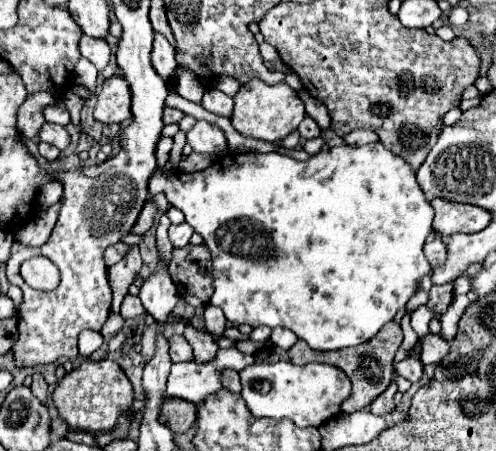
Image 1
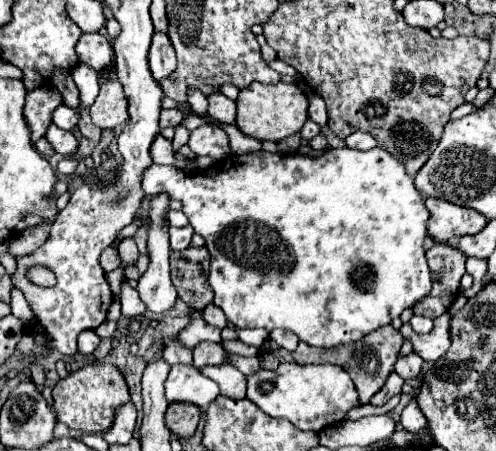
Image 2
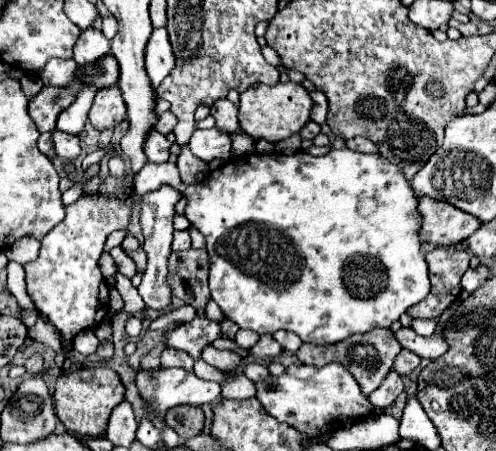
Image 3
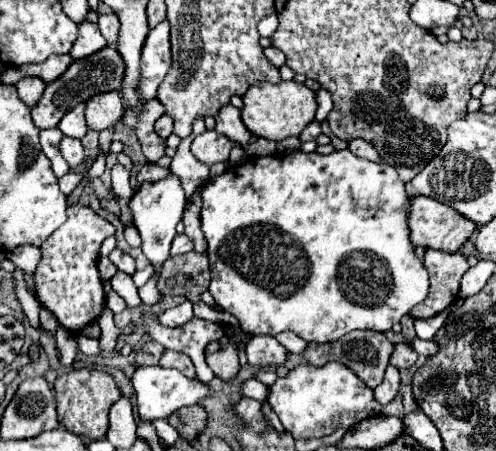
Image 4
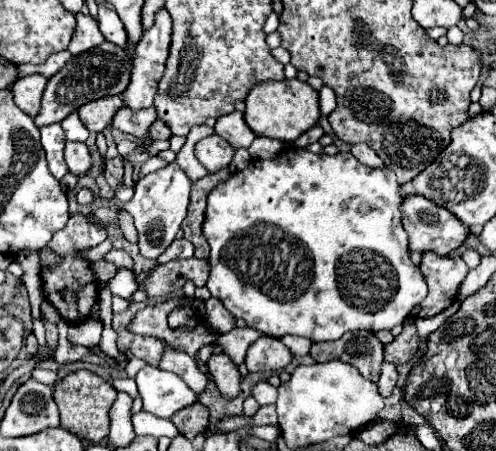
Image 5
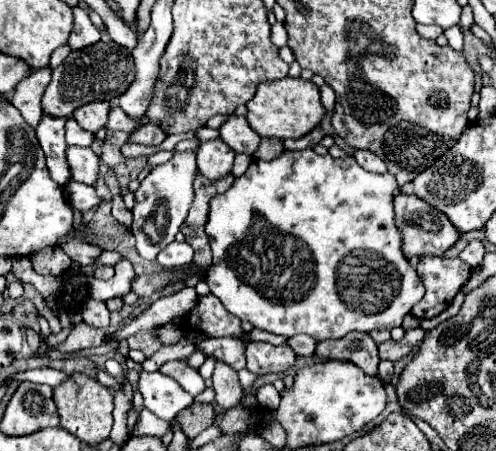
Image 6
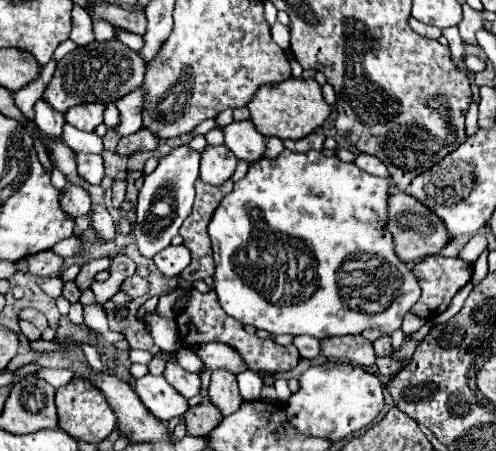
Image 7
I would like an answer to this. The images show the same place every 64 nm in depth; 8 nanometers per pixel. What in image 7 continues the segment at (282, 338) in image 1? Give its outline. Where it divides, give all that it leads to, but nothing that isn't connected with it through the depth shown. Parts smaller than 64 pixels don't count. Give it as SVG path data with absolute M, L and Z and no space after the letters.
M296 336L292 344L298 348L302 358L312 360L312 358L320 356L320 340L314 336Z

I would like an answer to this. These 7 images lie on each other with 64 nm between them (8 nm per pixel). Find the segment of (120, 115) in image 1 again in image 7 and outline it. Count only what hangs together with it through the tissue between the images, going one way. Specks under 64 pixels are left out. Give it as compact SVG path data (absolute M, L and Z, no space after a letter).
M76 104L74 108L68 108L64 120L78 130L92 132L98 124L102 124L102 112L104 104Z

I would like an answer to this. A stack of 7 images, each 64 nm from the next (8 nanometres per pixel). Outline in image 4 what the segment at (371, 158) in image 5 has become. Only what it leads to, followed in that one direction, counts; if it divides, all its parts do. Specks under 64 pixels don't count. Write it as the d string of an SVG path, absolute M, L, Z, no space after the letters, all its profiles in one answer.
M352 140L350 142L350 152L356 154L358 158L366 158L366 160L372 160L372 162L380 162L380 156L378 152L372 148L372 144L368 144L366 140Z

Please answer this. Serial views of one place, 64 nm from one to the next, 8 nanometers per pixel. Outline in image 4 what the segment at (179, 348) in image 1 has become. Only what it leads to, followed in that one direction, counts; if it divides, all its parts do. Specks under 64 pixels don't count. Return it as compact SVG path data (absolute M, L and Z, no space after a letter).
M164 350L162 358L160 358L160 366L162 366L162 368L176 368L176 370L180 370L184 376L196 378L192 360L188 360L188 356L184 356L184 354L180 354L180 352Z

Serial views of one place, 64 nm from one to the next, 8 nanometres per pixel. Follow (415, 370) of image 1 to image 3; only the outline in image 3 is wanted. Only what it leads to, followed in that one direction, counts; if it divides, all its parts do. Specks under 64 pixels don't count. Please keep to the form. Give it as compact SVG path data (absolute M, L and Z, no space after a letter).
M402 348L400 354L398 354L396 360L394 360L394 370L396 370L400 376L406 376L406 374L410 374L418 364L420 364L420 356L414 354L414 352L410 352L410 350L406 350L406 348Z

